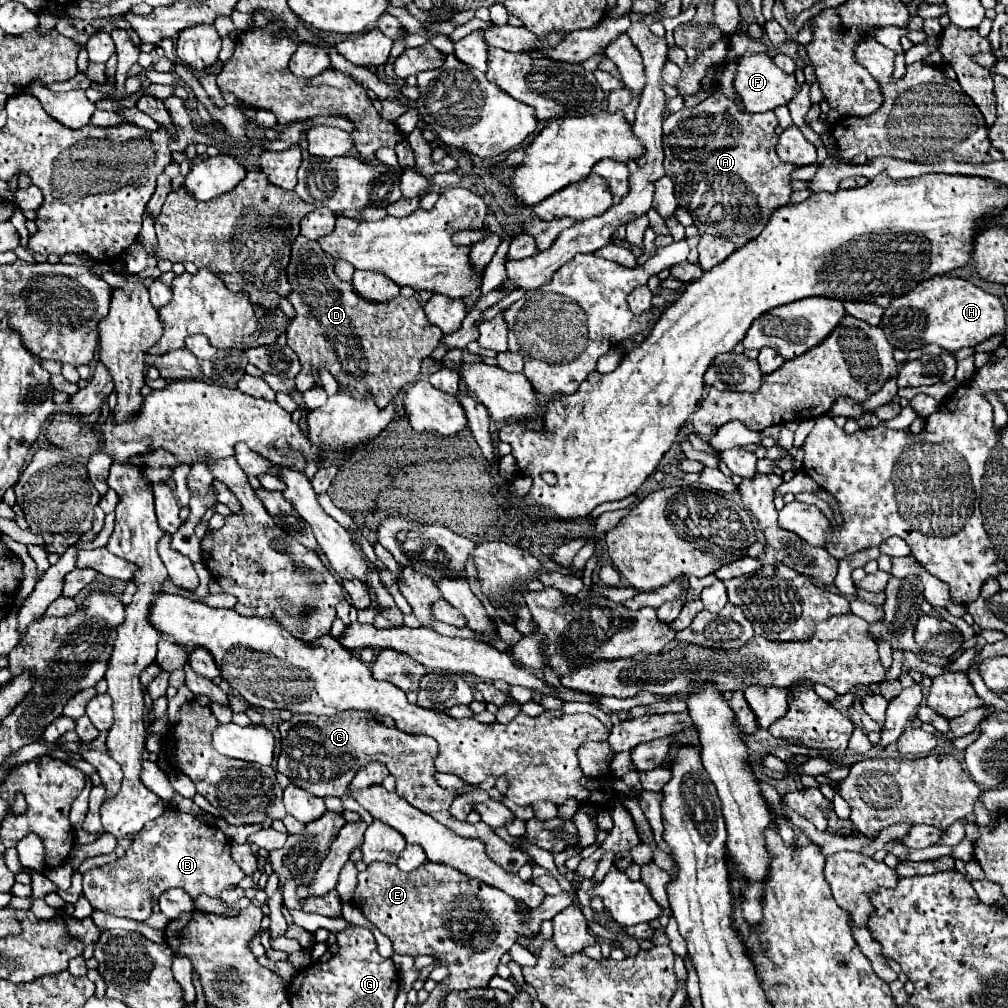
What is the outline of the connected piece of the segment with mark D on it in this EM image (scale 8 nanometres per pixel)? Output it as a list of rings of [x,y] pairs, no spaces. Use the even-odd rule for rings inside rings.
[[[298,235],[292,245],[292,255],[286,267],[286,275],[288,275],[288,283],[292,285],[292,291],[288,293],[286,299],[294,307],[294,317],[290,319],[286,339],[288,339],[288,347],[294,349],[294,353],[302,363],[300,375],[296,375],[298,391],[310,389],[314,385],[314,371],[320,371],[324,367],[334,375],[334,379],[340,383],[340,389],[344,393],[352,397],[364,397],[370,391],[376,399],[376,405],[386,407],[390,399],[404,385],[412,385],[418,379],[420,363],[436,349],[442,331],[440,327],[428,321],[416,297],[406,299],[398,295],[388,303],[370,303],[370,299],[356,295],[352,283],[344,283],[336,277],[332,255],[320,251],[318,241],[310,241],[304,235]]]

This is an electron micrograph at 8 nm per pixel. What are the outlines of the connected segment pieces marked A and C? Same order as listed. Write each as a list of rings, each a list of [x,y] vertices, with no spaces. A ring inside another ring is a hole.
[[[712,95],[698,103],[694,109],[682,109],[670,113],[664,119],[664,169],[666,175],[674,181],[674,195],[678,205],[696,219],[700,233],[728,239],[740,247],[766,227],[774,209],[790,203],[790,195],[794,193],[792,171],[798,167],[792,167],[792,163],[782,163],[776,155],[776,125],[778,119],[772,111],[752,115],[748,111],[740,111],[730,99],[722,95]]]
[[[358,711],[354,713],[340,713],[334,717],[316,717],[316,715],[294,715],[288,721],[280,721],[280,737],[282,737],[282,751],[278,757],[276,769],[284,773],[294,785],[304,787],[312,795],[326,797],[336,795],[342,797],[346,793],[346,787],[350,785],[352,777],[360,767],[364,767],[368,761],[382,761],[390,773],[396,777],[396,793],[402,795],[408,803],[412,803],[416,809],[428,813],[438,823],[444,823],[446,827],[452,827],[458,835],[466,835],[466,839],[484,839],[488,843],[488,855],[504,867],[504,871],[518,873],[518,869],[530,859],[530,855],[522,853],[520,849],[514,849],[504,839],[500,839],[492,827],[484,823],[470,825],[468,821],[452,819],[448,807],[458,797],[458,791],[444,789],[436,783],[436,751],[438,744],[432,737],[424,735],[408,735],[398,731],[396,727],[386,727],[384,723],[376,721],[370,715],[362,715]]]

